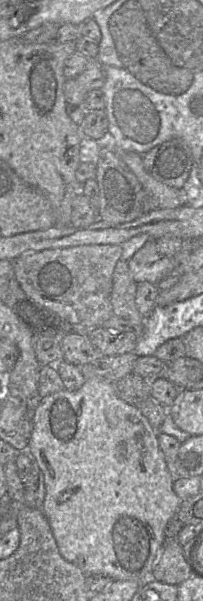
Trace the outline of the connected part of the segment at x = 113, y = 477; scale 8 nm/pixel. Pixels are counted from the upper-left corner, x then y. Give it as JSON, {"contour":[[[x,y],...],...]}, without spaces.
{"contour":[[[93,377],[86,379],[83,386],[76,391],[64,389],[37,399],[37,407],[34,410],[33,417],[33,430],[26,452],[29,453],[34,463],[43,473],[46,494],[41,510],[49,522],[61,556],[66,561],[76,565],[86,576],[101,575],[109,577],[113,581],[136,580],[147,582],[152,579],[156,561],[166,542],[166,524],[177,513],[182,500],[174,492],[174,478],[159,446],[159,432],[151,426],[139,408],[118,397],[114,383],[101,377]]]}

